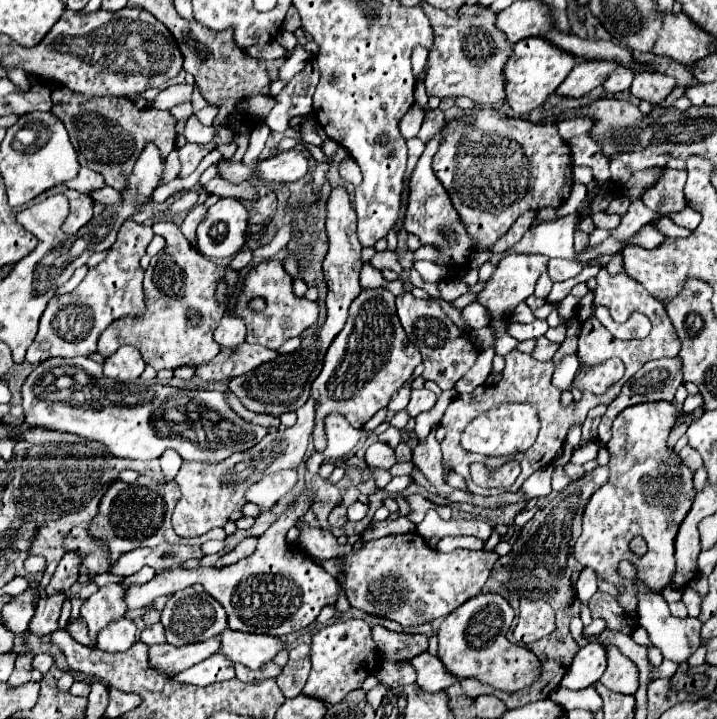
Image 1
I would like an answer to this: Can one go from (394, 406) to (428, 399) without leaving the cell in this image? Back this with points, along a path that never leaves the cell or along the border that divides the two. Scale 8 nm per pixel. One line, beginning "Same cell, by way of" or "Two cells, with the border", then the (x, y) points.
Two cells, with the border (406, 409), (407, 404), (410, 400), (410, 390), (407, 388), (407, 386)

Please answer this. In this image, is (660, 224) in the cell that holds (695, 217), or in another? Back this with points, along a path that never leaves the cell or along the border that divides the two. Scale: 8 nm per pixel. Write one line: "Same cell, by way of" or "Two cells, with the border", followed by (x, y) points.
Two cells, with the border (667, 217), (669, 217), (678, 226), (692, 231)

